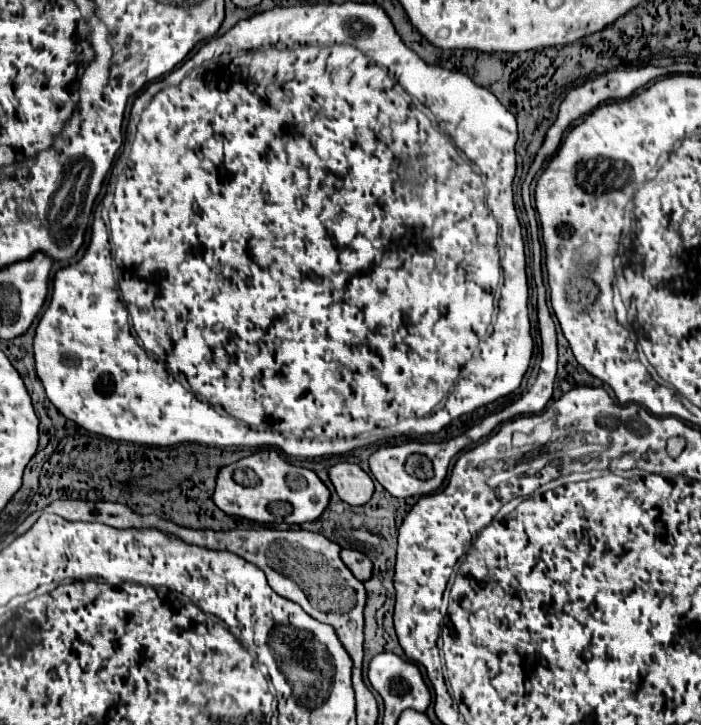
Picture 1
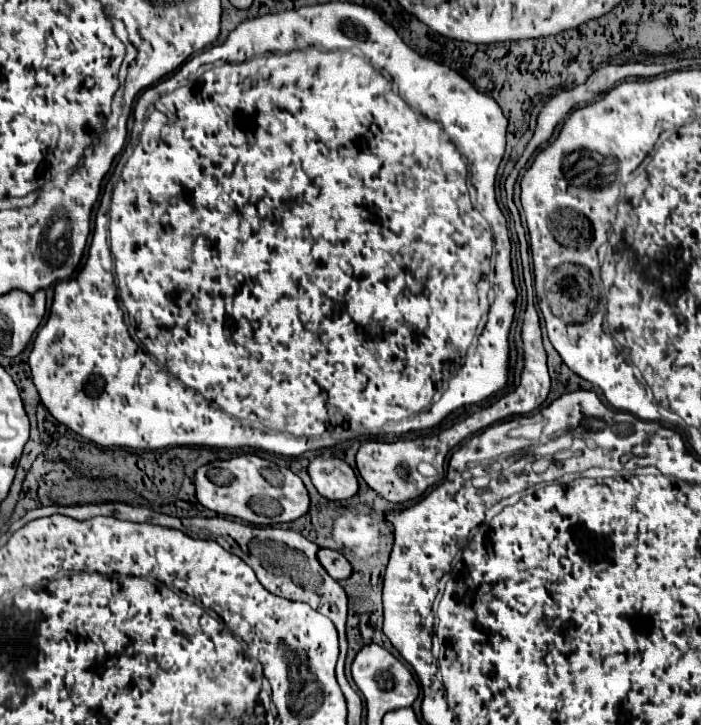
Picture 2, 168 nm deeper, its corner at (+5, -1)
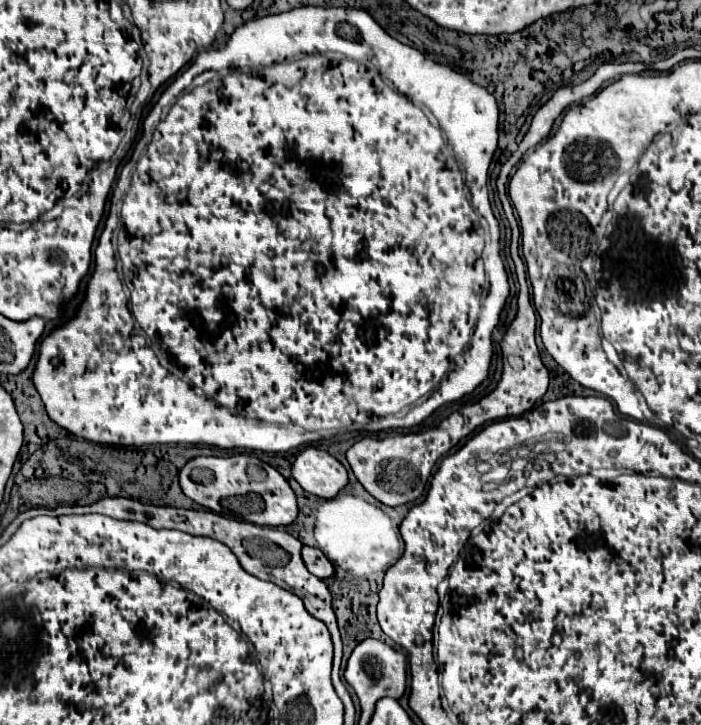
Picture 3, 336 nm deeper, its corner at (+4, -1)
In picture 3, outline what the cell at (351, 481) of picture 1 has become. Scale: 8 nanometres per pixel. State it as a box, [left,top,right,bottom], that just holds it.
[292,447,348,499]

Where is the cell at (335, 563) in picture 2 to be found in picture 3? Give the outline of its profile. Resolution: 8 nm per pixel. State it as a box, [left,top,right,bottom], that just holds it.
[302,545,334,579]

